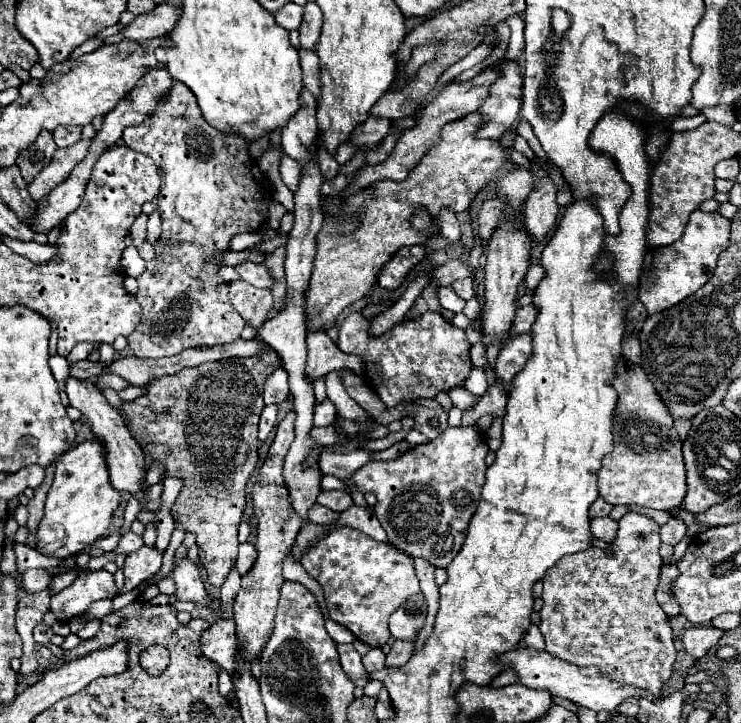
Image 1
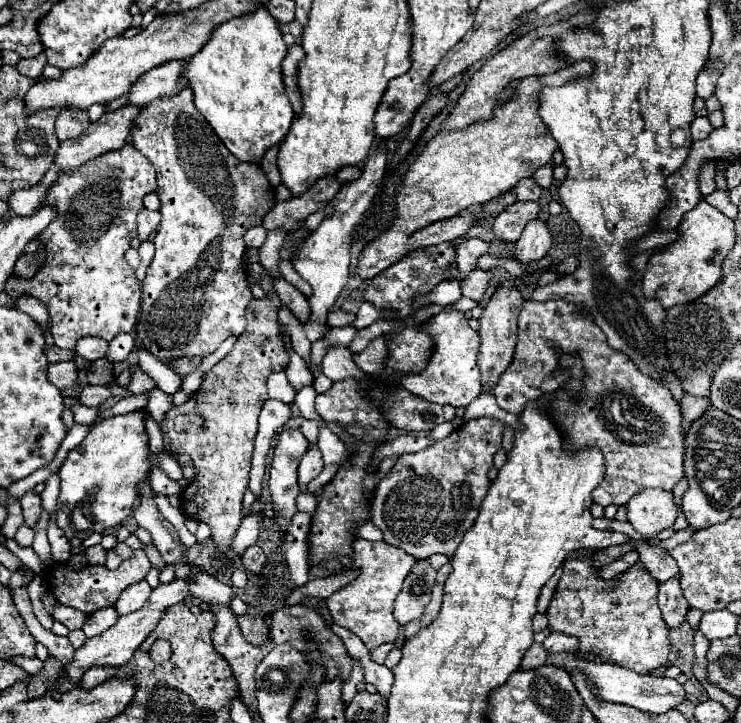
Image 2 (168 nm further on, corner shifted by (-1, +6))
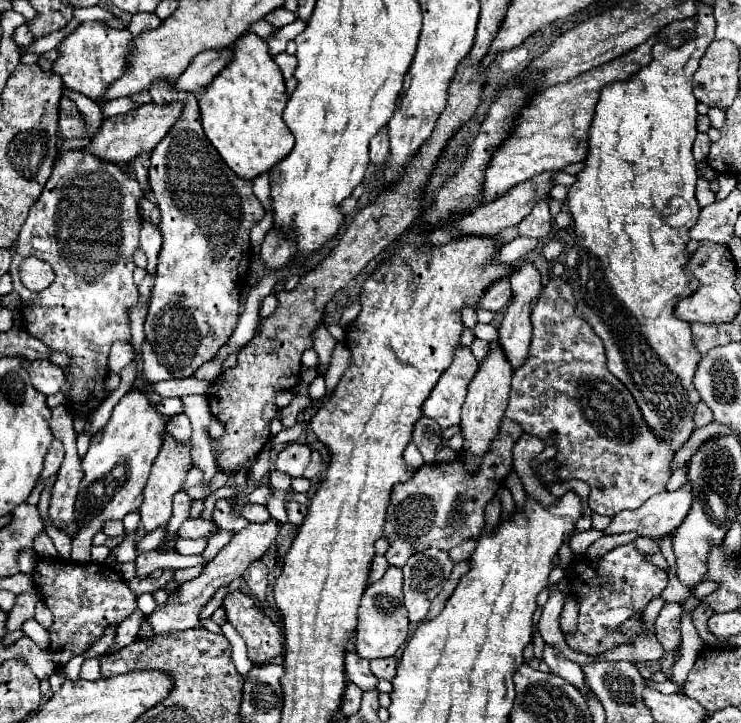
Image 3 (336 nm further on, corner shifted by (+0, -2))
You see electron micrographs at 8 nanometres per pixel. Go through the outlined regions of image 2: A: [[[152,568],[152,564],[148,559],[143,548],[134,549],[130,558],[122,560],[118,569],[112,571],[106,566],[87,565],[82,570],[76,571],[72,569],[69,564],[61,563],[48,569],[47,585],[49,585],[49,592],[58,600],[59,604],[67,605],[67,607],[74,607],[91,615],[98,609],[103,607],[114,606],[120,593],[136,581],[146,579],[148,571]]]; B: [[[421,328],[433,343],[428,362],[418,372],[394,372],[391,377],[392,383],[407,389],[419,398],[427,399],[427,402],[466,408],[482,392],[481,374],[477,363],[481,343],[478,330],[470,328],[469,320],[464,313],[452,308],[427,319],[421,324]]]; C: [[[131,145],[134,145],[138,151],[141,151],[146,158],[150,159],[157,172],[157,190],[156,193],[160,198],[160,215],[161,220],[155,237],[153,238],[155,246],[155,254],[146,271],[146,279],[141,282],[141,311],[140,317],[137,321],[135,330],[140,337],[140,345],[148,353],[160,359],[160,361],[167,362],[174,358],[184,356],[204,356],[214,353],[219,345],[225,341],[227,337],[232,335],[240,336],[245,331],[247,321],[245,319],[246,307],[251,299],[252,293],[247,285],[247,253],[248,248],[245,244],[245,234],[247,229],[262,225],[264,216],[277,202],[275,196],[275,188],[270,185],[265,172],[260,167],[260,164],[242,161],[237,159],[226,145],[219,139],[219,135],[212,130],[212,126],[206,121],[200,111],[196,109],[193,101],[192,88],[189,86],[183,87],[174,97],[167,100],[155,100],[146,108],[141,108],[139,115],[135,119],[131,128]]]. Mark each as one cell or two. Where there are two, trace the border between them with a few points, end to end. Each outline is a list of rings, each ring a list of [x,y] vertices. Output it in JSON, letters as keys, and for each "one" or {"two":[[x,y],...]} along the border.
{"A":"one","B":"one","C":"one"}

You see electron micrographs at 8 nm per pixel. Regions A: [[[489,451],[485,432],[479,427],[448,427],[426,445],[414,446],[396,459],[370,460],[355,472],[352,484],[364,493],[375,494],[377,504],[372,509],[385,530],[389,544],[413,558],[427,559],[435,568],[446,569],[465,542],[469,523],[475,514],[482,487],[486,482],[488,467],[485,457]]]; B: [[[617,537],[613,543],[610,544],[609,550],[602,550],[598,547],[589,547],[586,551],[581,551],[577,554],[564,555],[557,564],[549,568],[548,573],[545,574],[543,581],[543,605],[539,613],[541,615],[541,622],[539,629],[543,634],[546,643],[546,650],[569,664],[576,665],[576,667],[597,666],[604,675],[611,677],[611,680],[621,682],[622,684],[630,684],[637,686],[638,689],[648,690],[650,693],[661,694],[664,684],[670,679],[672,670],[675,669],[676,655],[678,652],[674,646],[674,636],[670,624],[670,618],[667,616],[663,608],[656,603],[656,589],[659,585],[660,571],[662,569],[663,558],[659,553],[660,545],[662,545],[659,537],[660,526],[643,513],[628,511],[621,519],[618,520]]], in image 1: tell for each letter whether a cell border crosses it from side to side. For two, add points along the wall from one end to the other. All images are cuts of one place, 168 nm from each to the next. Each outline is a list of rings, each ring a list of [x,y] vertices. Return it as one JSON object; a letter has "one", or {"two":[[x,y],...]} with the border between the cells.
{"A":"one","B":"one"}

